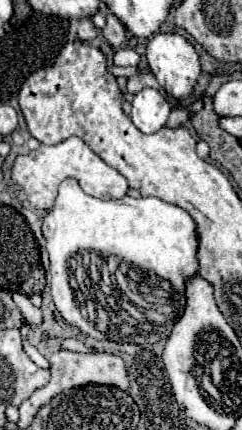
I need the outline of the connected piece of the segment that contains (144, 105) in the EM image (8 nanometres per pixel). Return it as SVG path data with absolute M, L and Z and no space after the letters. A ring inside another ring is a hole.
M143 88L133 96L131 104L131 122L145 134L161 130L171 112L169 100L155 88Z

